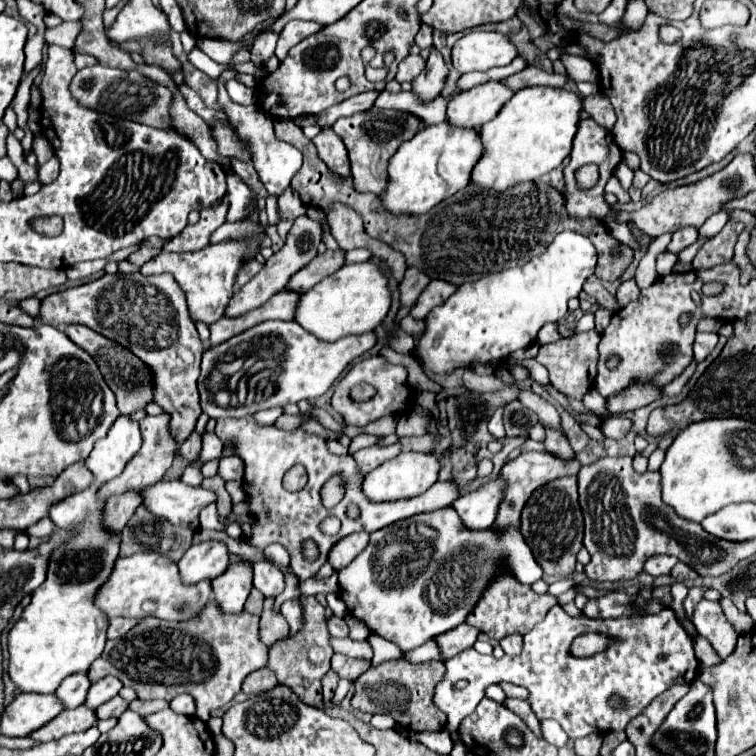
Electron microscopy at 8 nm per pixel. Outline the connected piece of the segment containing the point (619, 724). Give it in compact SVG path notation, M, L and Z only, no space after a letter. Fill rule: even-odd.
M558 604L550 608L546 618L524 636L524 650L520 656L484 656L474 648L456 654L450 660L450 670L446 662L446 674L436 684L434 704L446 714L446 728L458 728L458 724L476 710L476 704L484 696L488 684L512 682L524 686L530 696L528 702L538 720L556 720L564 732L576 740L588 734L602 734L624 730L626 724L638 716L658 694L668 690L676 678L684 676L688 670L692 674L698 668L694 656L692 638L686 634L676 612L670 608L660 610L652 616L624 616L614 620L602 618L572 618ZM586 632L606 632L620 638L606 652L590 658L574 658L570 654L570 644L576 636ZM458 680L466 680L464 688L454 688ZM612 694L624 696L628 700L626 708L616 712L606 702Z

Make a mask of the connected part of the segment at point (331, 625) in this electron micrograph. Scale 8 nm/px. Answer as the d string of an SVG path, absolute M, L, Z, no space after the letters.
M330 616L330 618L326 620L326 624L328 624L328 630L330 630L330 634L332 634L334 638L346 638L346 636L348 636L348 626L346 626L346 622L344 622L342 618Z

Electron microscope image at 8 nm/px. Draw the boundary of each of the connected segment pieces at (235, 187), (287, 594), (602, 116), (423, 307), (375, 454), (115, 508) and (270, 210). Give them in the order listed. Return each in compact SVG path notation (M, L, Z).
M229 170L227 175L227 198L230 204L226 222L234 223L248 215L247 208L251 204L252 191L248 190L244 180L236 172Z
M286 574L286 588L284 588L284 592L276 598L276 602L274 602L274 612L278 612L282 602L290 600L292 596L300 596L300 592L298 592L298 578L296 578L294 574Z
M598 92L594 96L588 96L584 98L584 110L590 114L592 120L596 120L600 126L604 128L612 128L612 124L616 122L616 116L614 116L614 110L612 106L604 100L604 96Z
M430 280L430 284L420 292L416 304L412 306L410 316L416 320L422 320L430 312L432 306L442 304L454 290L456 290L456 286L452 286L444 280Z
M392 444L392 446L370 446L370 448L364 448L364 450L358 450L354 454L354 460L358 464L358 470L362 474L370 472L372 468L380 466L382 462L394 458L400 454L400 444Z
M126 492L124 496L112 496L112 500L104 506L104 518L102 524L108 532L120 532L128 520L132 518L134 510L140 506L140 494L138 492Z
M269 195L266 199L266 212L268 215L268 223L277 225L280 223L280 217L277 209L278 198L274 195Z

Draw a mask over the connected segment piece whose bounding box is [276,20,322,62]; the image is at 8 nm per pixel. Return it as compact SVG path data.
M290 20L284 30L280 32L278 38L278 46L276 46L276 58L282 62L288 56L288 50L298 44L300 40L304 40L306 36L316 34L322 28L322 24L316 22L308 22L308 20Z

